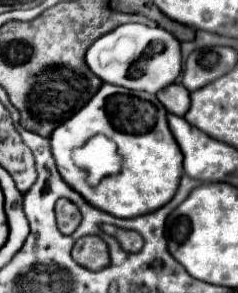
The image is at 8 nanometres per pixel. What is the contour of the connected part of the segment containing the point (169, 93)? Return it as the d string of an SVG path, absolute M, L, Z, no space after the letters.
M172 83L164 89L160 89L156 93L158 101L174 115L186 115L186 111L190 109L190 91L184 89L184 85L178 85L178 83Z

